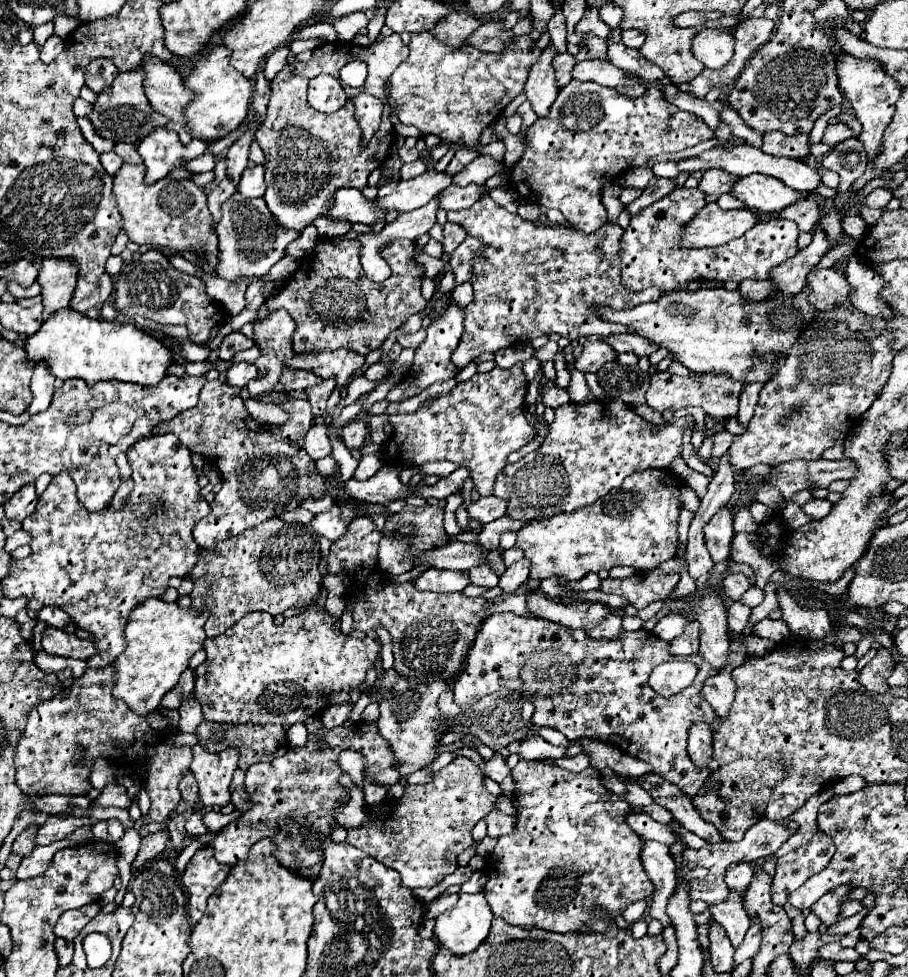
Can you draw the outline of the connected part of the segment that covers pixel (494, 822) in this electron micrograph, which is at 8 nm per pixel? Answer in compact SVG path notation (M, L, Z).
M490 811L490 813L484 817L484 821L486 821L486 825L488 825L488 835L494 837L494 839L498 839L500 835L512 833L512 831L514 831L514 825L516 825L514 817L504 815L504 813L500 813L500 811Z

